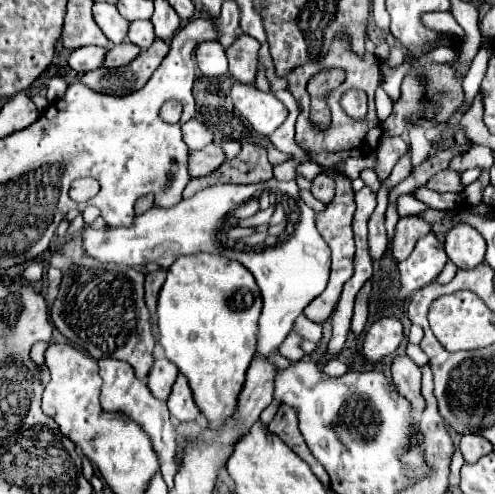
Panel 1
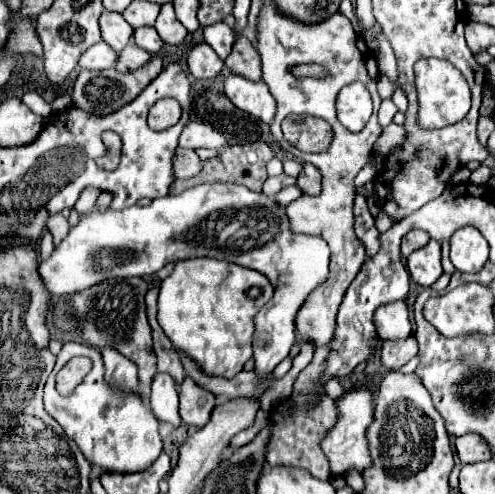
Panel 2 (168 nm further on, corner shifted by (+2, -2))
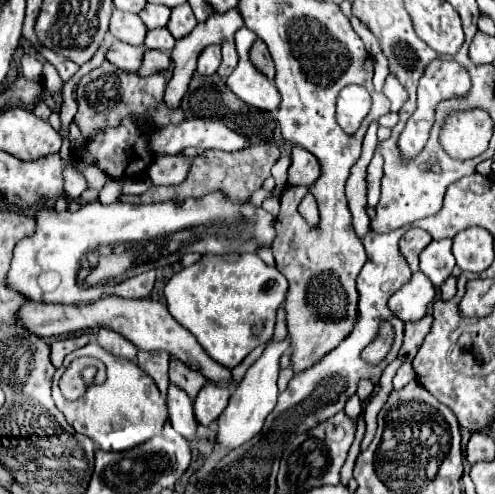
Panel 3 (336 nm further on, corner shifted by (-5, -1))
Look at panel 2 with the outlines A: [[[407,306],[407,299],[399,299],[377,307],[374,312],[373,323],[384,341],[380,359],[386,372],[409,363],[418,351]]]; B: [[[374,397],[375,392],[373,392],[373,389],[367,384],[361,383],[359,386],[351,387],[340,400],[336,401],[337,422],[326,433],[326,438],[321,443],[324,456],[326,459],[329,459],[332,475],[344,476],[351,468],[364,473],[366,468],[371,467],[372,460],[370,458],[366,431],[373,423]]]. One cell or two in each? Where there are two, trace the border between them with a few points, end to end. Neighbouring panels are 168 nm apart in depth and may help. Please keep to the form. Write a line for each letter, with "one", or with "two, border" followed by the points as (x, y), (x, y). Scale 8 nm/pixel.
A: two, border (412, 334), (404, 338), (387, 339), (384, 341)
B: one

